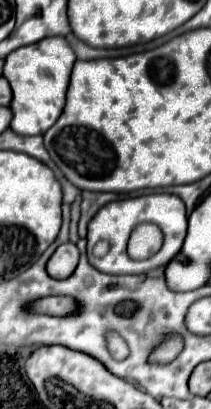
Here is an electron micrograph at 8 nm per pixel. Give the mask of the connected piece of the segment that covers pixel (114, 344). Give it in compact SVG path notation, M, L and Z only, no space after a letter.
M108 332L106 336L106 346L110 350L110 354L116 358L116 360L124 360L128 356L128 346L124 344L124 340L120 338L120 334L116 332Z

